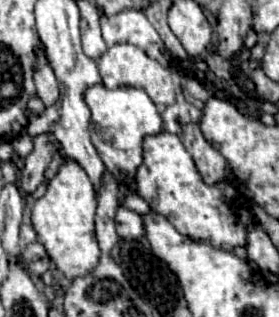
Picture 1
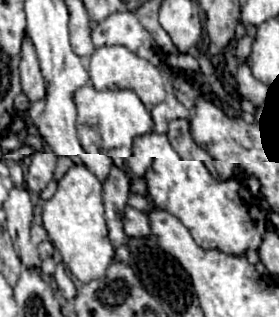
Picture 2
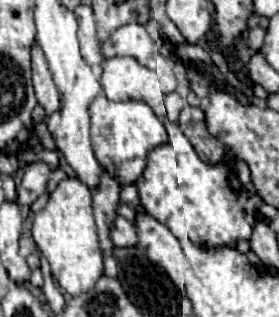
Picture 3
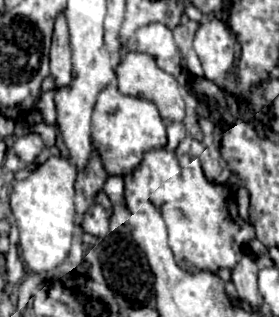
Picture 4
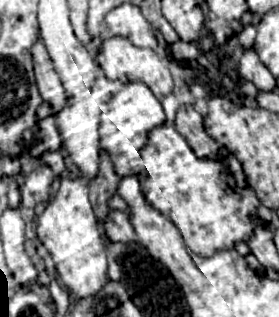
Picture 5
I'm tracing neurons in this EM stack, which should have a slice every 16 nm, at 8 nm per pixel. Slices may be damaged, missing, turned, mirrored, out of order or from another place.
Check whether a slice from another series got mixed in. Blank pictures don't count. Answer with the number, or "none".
none

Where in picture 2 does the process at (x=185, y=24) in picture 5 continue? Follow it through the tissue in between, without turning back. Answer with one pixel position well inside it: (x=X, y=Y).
(x=179, y=17)

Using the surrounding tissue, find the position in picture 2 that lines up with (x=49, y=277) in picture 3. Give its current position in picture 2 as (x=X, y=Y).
(x=60, y=265)

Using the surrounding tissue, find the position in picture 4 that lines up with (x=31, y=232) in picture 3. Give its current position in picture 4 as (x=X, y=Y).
(x=9, y=198)

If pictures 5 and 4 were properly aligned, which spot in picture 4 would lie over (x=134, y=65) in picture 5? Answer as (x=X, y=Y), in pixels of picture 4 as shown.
(x=150, y=86)

